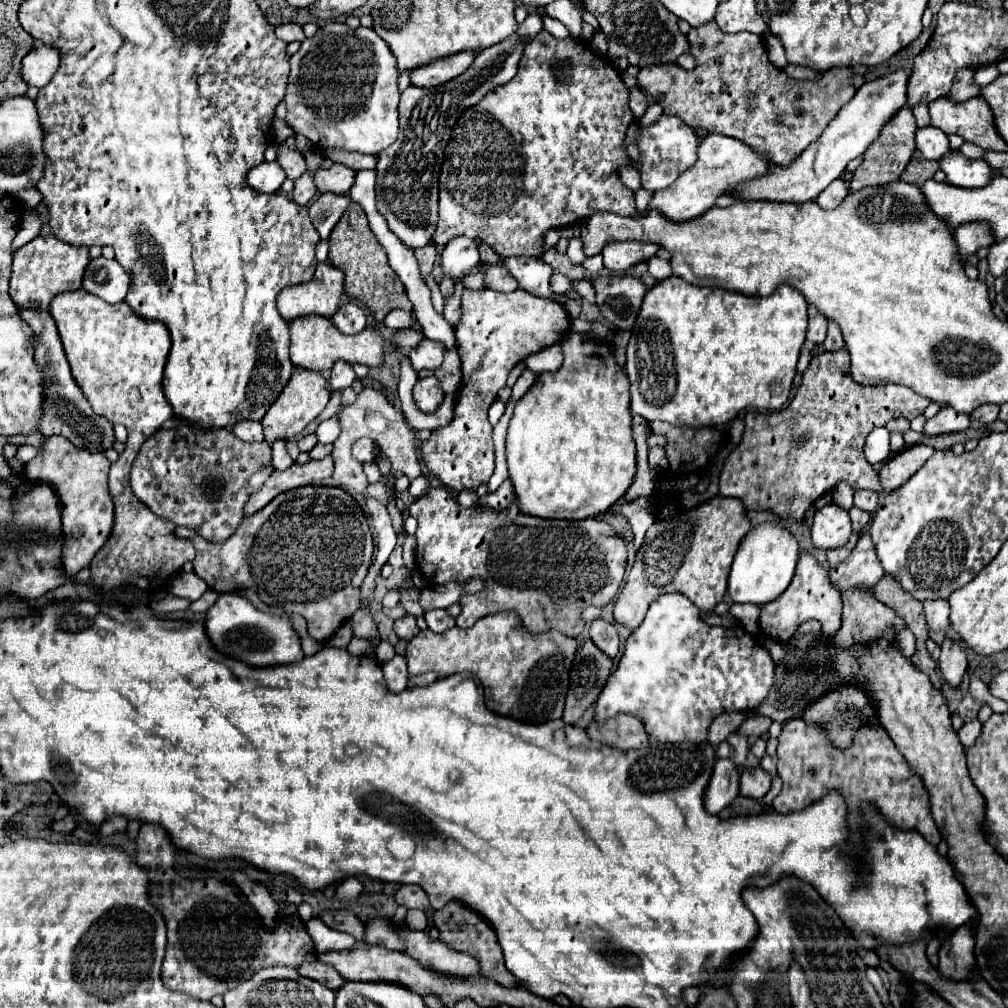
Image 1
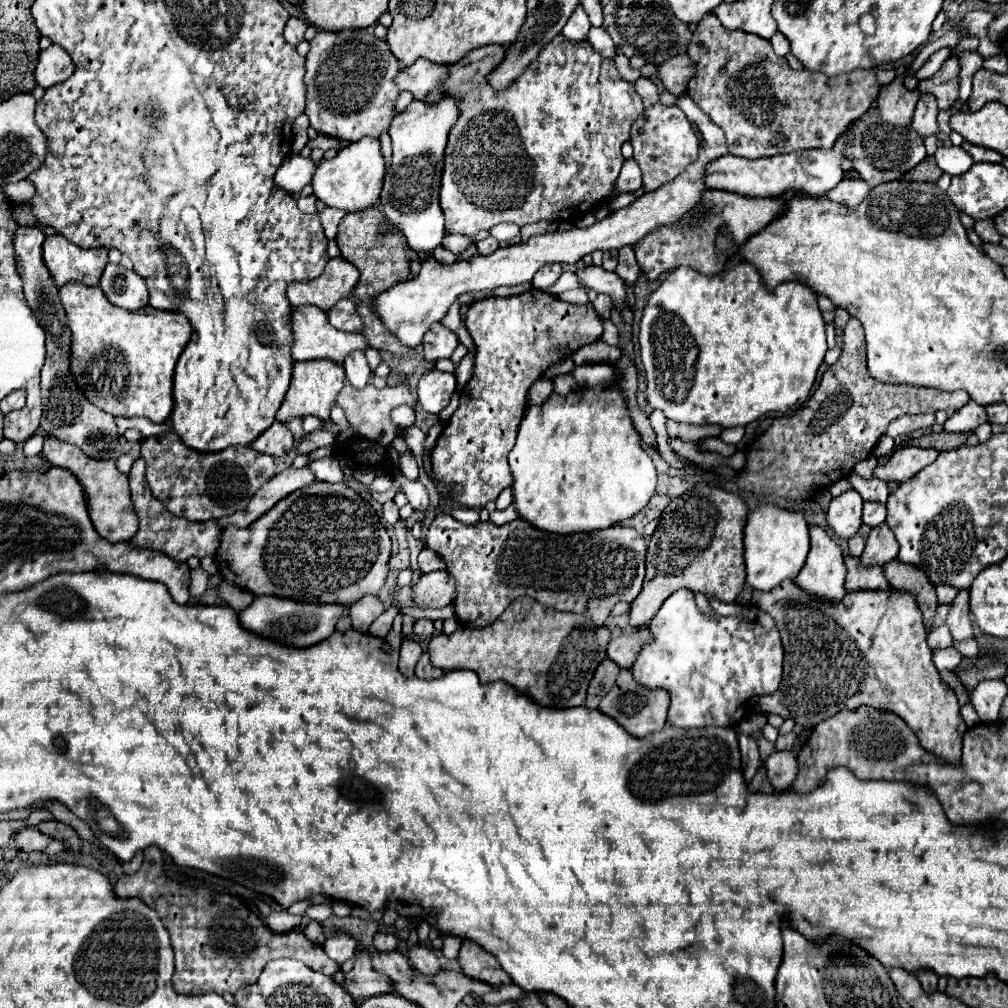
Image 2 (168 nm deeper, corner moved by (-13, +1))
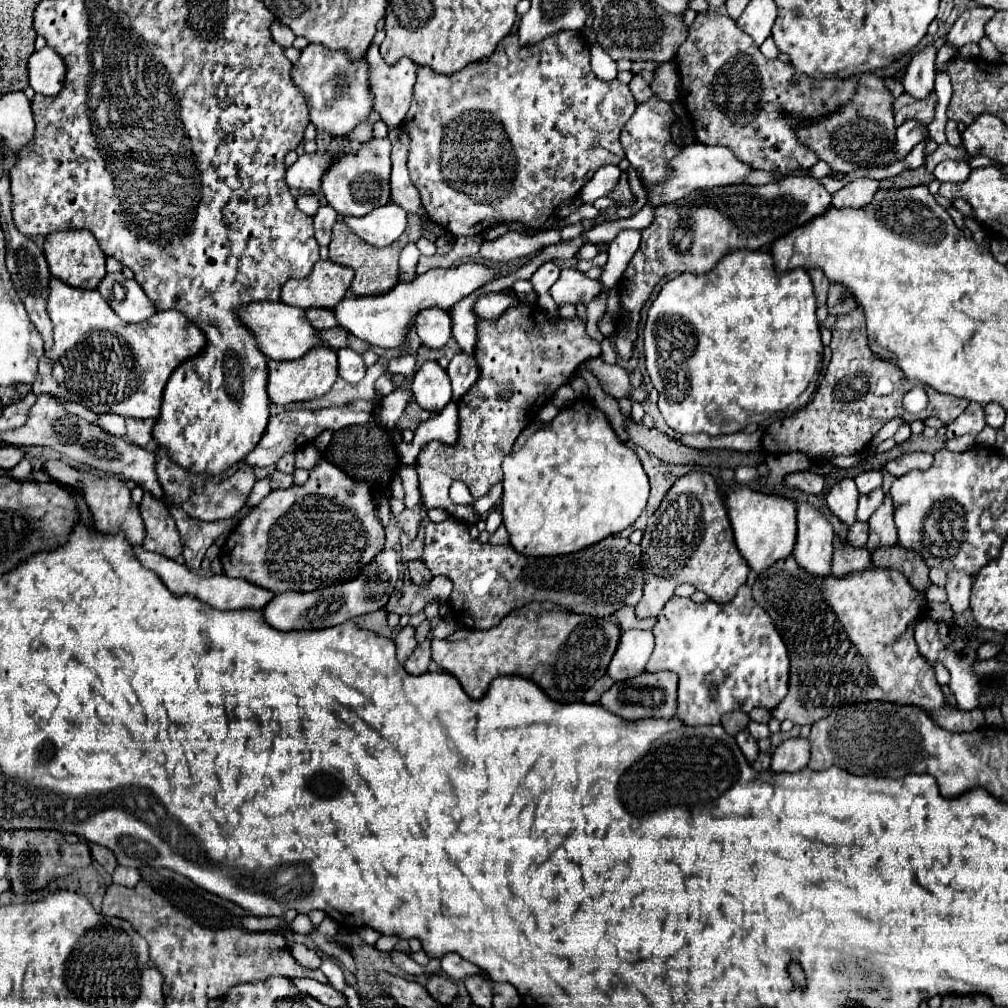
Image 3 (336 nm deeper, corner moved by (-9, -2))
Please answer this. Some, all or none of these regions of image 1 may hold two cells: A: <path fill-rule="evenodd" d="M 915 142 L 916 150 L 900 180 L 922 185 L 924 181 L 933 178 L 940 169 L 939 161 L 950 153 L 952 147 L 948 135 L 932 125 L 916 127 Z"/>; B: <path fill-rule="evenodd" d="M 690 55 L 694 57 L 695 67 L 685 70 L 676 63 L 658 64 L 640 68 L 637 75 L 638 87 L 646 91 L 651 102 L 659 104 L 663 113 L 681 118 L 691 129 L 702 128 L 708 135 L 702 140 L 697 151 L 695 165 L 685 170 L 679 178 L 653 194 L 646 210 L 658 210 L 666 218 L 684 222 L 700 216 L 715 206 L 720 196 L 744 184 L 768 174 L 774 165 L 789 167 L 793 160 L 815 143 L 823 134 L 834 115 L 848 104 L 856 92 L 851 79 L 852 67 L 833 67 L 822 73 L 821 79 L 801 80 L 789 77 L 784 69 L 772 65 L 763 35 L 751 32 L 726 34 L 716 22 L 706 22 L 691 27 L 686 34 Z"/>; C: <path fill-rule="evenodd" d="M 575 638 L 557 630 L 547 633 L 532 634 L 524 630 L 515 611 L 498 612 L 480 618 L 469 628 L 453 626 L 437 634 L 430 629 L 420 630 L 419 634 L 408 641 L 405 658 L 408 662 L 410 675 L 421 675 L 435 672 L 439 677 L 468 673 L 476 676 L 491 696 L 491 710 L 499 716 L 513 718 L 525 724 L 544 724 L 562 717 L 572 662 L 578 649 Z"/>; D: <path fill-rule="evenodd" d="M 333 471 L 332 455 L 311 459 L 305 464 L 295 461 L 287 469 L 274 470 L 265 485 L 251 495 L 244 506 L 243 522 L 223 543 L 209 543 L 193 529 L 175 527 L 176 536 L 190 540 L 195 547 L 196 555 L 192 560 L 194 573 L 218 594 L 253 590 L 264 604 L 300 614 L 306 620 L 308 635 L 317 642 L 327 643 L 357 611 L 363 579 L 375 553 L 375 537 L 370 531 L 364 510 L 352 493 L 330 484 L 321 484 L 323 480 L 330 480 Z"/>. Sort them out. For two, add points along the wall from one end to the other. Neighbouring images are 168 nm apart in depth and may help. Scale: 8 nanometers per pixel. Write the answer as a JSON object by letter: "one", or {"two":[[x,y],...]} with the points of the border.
{"A":{"two":[[916,149],[928,160],[938,161]]},"B":{"two":[[708,133],[716,132],[736,137],[756,149],[762,155],[765,155],[774,164]]},"C":"one","D":{"two":[[320,484],[307,484],[283,491],[261,509],[245,515]]}}

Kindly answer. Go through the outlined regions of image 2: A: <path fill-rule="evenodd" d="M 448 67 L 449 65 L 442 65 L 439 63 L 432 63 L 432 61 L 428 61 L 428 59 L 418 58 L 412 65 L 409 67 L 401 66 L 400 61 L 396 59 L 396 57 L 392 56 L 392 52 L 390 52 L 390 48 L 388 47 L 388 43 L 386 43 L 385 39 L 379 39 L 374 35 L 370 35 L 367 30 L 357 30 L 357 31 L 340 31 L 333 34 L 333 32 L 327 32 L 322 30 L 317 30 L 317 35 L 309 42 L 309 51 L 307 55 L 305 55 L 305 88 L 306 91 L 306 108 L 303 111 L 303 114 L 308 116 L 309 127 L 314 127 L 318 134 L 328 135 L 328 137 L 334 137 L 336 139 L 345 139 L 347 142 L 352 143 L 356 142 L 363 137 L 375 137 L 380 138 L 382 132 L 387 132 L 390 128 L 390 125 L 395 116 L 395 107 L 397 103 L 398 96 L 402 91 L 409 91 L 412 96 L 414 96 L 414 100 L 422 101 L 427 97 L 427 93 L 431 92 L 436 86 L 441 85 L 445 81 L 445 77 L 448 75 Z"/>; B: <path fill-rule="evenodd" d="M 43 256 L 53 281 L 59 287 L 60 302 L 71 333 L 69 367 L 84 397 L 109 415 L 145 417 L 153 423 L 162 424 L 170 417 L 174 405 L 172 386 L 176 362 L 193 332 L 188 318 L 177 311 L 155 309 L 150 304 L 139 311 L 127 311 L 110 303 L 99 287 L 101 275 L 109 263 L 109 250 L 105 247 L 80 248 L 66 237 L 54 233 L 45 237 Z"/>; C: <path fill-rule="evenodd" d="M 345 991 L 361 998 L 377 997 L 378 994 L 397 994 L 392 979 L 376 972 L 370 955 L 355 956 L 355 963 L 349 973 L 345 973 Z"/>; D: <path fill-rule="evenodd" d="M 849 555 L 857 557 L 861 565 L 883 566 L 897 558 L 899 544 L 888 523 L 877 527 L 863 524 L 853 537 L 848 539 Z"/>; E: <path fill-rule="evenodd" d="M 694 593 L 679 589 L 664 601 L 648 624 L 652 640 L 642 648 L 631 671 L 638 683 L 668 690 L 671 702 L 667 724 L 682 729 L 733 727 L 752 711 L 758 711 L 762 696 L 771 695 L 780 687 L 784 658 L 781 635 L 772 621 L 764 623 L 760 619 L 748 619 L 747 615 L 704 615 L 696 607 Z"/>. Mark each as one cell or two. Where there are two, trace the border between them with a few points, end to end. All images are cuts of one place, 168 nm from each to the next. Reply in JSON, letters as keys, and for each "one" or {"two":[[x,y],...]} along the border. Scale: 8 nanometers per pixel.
{"A":{"two":[[401,66],[394,75],[395,85],[401,91]]},"B":{"two":[[98,285],[86,285],[83,282],[71,281],[65,282],[59,288]]},"C":"one","D":{"two":[[871,528],[865,539],[861,555],[858,557]]},"E":"one"}

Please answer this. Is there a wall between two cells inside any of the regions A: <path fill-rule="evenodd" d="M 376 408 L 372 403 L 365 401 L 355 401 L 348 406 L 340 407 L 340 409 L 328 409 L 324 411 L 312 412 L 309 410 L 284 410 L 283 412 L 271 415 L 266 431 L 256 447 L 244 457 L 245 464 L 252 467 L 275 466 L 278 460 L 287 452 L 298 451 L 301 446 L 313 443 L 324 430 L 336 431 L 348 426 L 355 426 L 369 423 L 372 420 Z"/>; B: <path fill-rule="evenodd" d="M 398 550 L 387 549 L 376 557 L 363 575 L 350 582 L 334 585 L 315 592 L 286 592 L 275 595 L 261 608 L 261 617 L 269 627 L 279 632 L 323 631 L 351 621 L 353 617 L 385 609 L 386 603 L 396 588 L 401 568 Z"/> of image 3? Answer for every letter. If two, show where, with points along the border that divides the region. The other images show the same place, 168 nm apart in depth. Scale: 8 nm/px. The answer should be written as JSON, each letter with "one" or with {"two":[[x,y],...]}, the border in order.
{"A":"one","B":"one"}

